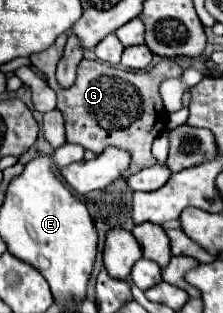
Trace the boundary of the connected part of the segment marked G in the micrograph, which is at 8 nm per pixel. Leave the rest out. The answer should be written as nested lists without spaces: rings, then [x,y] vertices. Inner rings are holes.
[[[62,34],[48,49],[40,51],[40,55],[30,55],[32,65],[36,65],[36,68],[46,75],[48,85],[58,95],[58,109],[64,113],[66,119],[66,141],[78,143],[84,149],[94,151],[96,155],[102,153],[106,145],[128,149],[132,153],[130,173],[138,173],[144,167],[154,165],[156,161],[150,153],[152,141],[168,125],[168,115],[160,97],[160,83],[172,77],[180,77],[184,69],[172,59],[156,63],[150,71],[126,71],[100,61],[82,59],[78,65],[76,83],[70,89],[60,89],[55,74],[67,39],[68,36]]]

